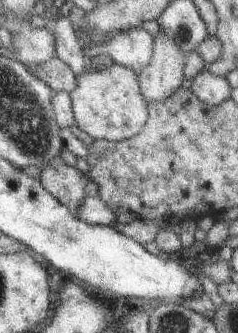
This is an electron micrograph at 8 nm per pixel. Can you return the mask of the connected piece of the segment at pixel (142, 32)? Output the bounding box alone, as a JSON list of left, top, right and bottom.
[90,27,153,73]

